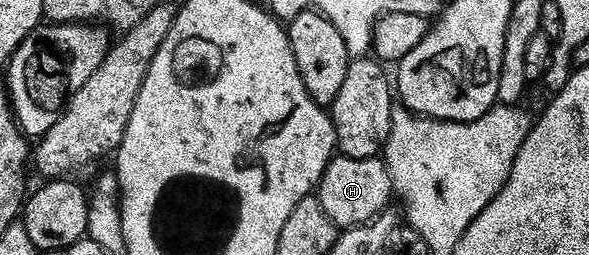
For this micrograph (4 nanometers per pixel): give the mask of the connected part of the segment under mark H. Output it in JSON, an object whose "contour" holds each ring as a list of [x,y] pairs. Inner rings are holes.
{"contour":[[[338,155],[327,166],[315,195],[327,218],[344,230],[371,223],[390,207],[389,199],[394,199],[395,193],[384,159],[356,160]]]}

